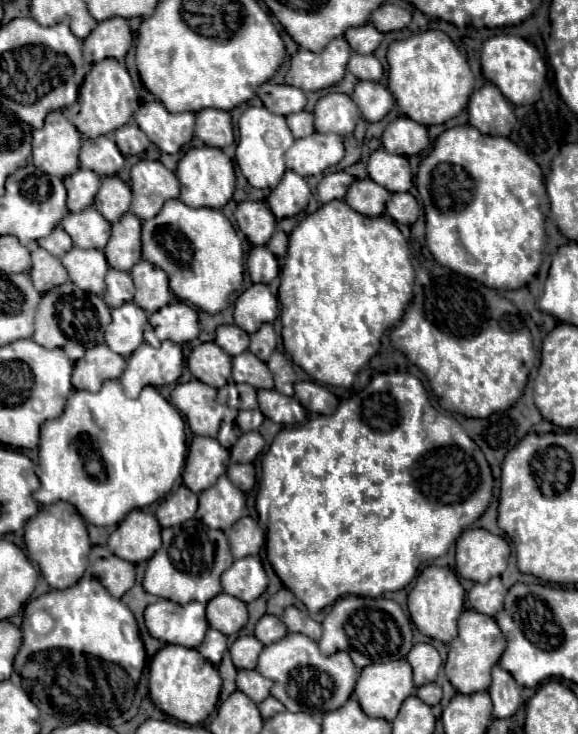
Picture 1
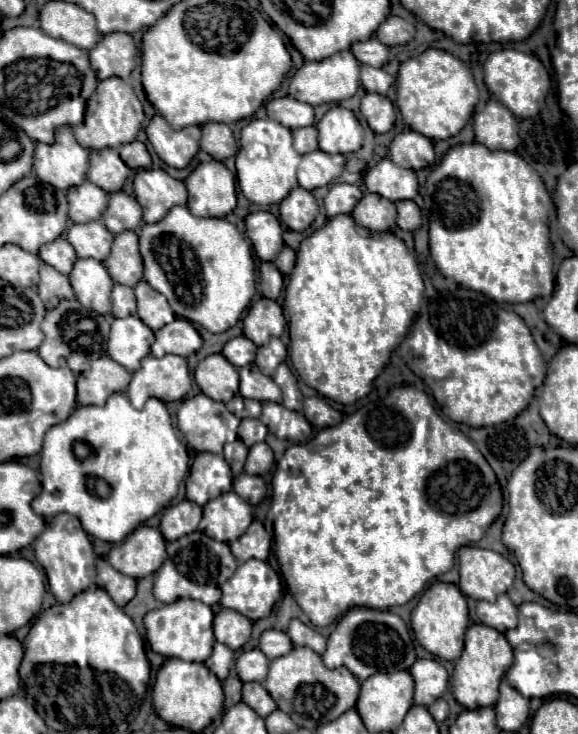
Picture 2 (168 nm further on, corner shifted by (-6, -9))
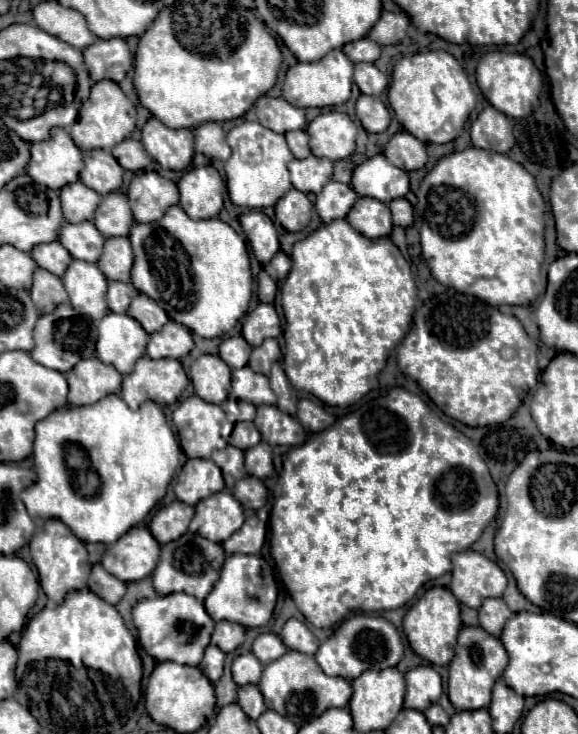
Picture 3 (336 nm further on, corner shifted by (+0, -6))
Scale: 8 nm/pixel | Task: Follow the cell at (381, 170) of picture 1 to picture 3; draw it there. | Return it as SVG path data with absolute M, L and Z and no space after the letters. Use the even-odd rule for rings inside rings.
M379 153L353 171L351 185L359 197L373 197L389 203L409 193L409 175Z

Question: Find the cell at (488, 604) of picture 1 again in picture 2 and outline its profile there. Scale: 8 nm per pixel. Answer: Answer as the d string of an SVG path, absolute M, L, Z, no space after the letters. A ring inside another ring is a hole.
M499 594L495 602L477 602L477 616L485 626L507 632L517 626L517 606L507 594Z

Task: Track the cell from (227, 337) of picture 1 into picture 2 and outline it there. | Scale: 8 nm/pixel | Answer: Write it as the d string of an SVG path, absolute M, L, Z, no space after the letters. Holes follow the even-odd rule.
M239 336L239 338L233 338L225 344L223 352L221 352L233 366L241 368L241 366L247 366L247 364L253 364L255 360L255 354L257 354L257 346L245 338L245 336Z

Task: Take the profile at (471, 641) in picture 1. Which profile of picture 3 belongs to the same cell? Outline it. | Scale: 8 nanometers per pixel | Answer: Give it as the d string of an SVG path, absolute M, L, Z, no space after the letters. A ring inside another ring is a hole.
M463 627L455 646L455 657L448 665L448 697L455 709L481 709L489 707L493 683L507 665L507 653L499 637L487 633L481 627Z

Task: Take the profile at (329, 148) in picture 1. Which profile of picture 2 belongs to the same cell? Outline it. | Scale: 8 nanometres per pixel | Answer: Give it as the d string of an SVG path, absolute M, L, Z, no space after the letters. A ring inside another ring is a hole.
M321 150L309 152L301 156L301 164L297 170L297 180L301 188L315 190L321 186L331 184L335 178L341 176L345 166L345 158L341 154L327 154Z

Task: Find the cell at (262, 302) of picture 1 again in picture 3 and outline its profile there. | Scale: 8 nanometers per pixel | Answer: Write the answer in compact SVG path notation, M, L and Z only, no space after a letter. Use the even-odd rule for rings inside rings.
M259 303L243 323L243 337L249 341L249 345L257 347L263 343L267 337L279 337L281 335L281 321L273 305Z

